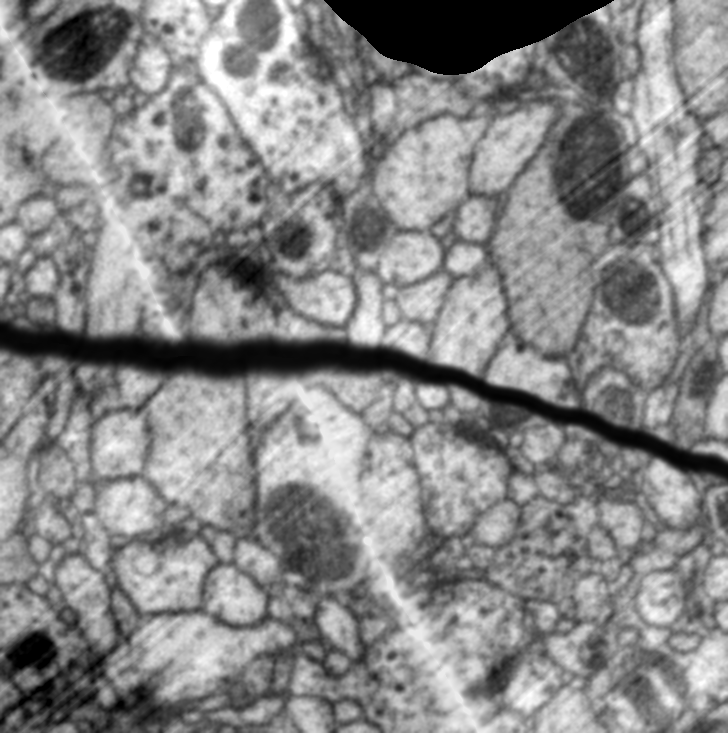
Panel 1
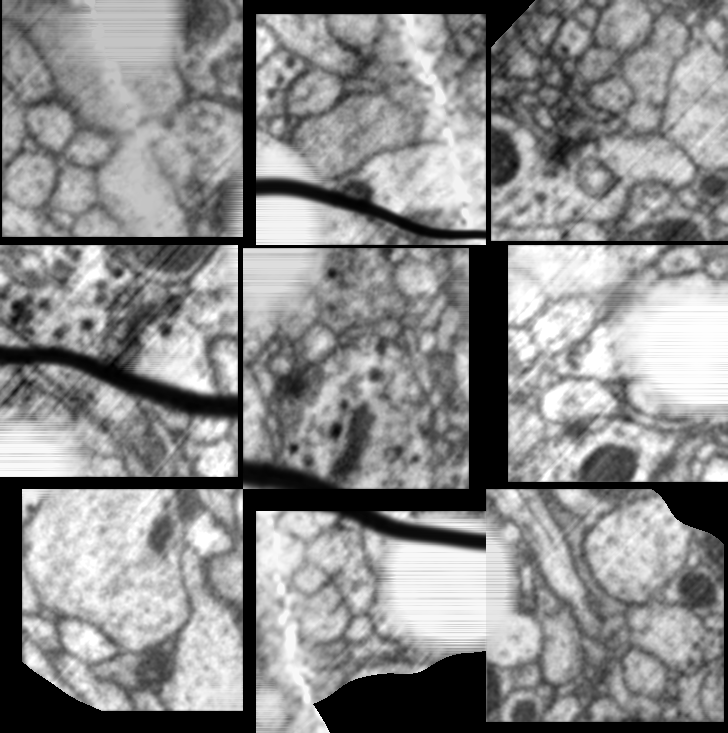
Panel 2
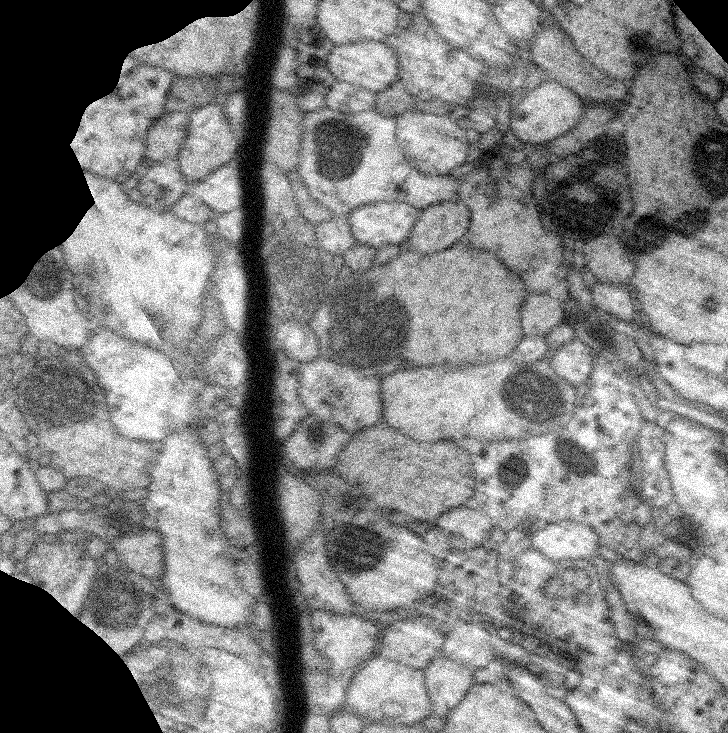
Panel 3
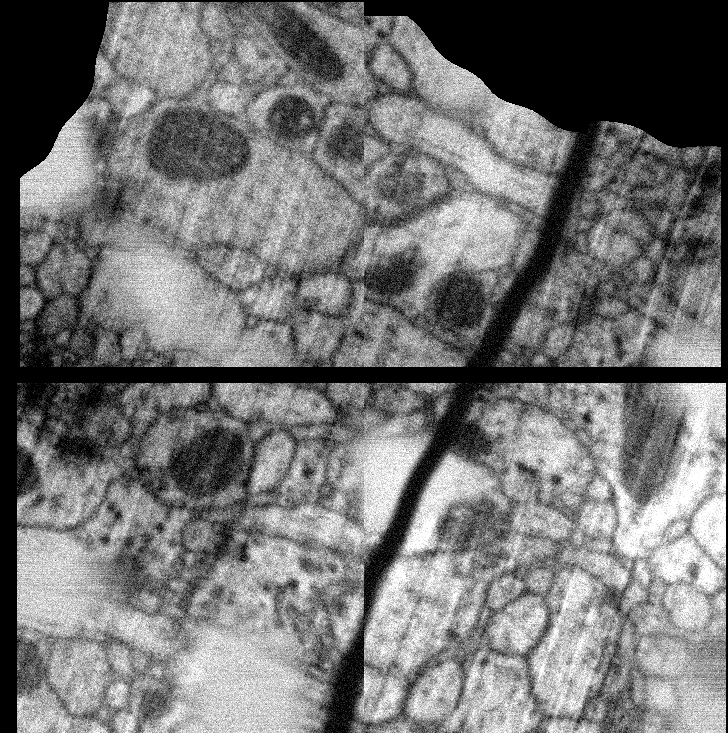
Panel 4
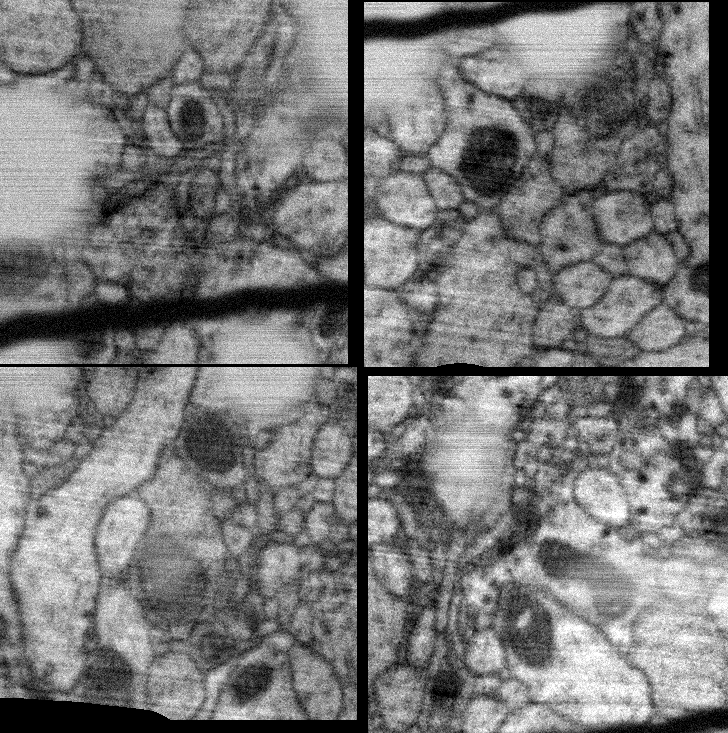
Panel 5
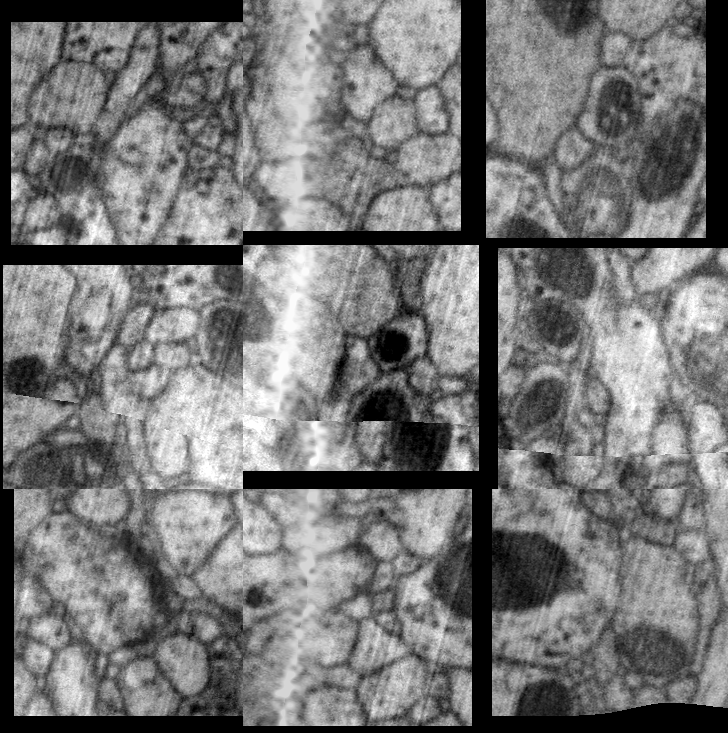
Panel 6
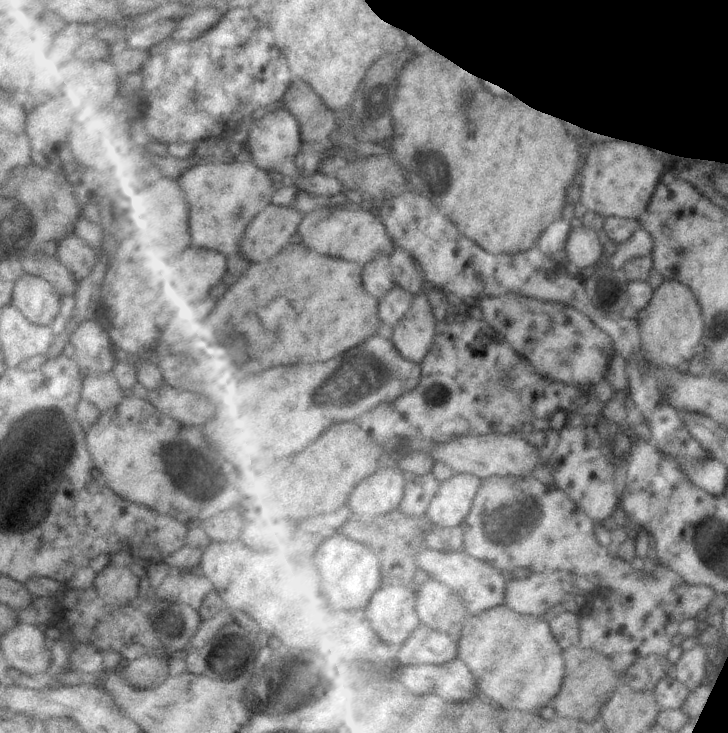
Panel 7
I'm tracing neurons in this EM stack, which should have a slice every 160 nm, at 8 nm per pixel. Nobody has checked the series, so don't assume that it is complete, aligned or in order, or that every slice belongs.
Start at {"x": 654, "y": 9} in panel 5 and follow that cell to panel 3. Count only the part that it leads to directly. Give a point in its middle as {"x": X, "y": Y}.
{"x": 297, "y": 342}

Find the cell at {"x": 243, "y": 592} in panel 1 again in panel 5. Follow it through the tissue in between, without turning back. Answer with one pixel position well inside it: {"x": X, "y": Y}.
{"x": 496, "y": 71}

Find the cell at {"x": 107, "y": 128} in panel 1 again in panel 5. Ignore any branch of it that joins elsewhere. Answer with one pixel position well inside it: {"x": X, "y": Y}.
{"x": 376, "y": 394}

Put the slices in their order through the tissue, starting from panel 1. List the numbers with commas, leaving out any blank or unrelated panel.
1, 2, 4, 7, 6, 3, 5

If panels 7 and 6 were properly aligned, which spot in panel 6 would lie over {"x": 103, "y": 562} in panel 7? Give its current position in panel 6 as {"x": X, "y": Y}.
{"x": 565, "y": 484}

